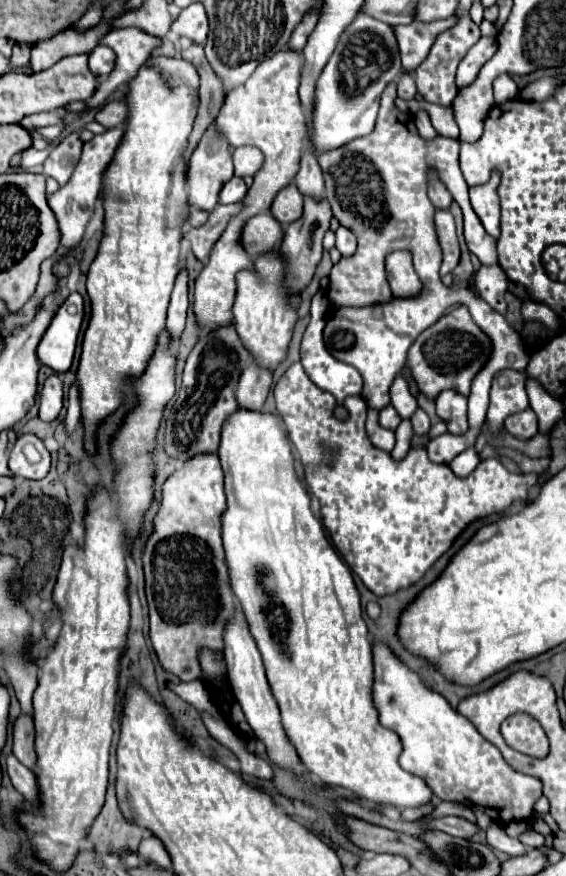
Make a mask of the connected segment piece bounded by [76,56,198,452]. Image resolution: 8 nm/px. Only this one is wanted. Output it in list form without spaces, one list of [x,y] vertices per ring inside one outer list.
[[[150,56],[150,62],[154,64],[144,64],[140,66],[136,78],[132,78],[126,84],[126,104],[130,108],[128,118],[126,118],[126,130],[122,136],[122,142],[112,158],[112,162],[106,166],[104,174],[102,174],[102,202],[104,202],[104,232],[102,232],[102,240],[100,240],[100,248],[98,254],[94,258],[94,262],[90,264],[90,272],[88,272],[88,296],[92,302],[92,316],[88,322],[88,328],[84,332],[84,342],[82,342],[82,358],[80,358],[80,366],[78,366],[78,388],[80,388],[80,398],[82,398],[82,420],[84,420],[84,430],[86,430],[86,448],[90,452],[94,452],[94,430],[98,426],[98,422],[108,416],[110,412],[114,412],[120,406],[120,394],[126,388],[126,378],[132,376],[140,376],[146,368],[146,360],[148,356],[152,356],[154,346],[156,346],[156,336],[158,332],[164,330],[166,326],[166,308],[170,302],[170,292],[174,286],[174,278],[178,272],[178,262],[180,262],[180,250],[184,244],[184,224],[188,222],[188,210],[192,208],[188,204],[188,192],[186,192],[186,172],[188,172],[188,164],[184,160],[186,148],[188,148],[188,136],[192,132],[192,124],[196,118],[196,110],[198,110],[198,72],[196,68],[186,62],[186,60],[176,60],[176,58],[168,58],[168,56]]]

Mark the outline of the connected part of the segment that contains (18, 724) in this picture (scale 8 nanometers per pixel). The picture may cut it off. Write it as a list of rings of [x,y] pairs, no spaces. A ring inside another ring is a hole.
[[[20,716],[14,722],[14,756],[34,770],[36,764],[36,748],[34,748],[34,722],[30,716]]]

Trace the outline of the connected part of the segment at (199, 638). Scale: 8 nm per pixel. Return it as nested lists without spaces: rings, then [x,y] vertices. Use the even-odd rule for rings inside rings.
[[[212,452],[192,456],[164,482],[154,534],[142,556],[150,606],[150,640],[162,668],[180,680],[202,680],[198,648],[224,648],[222,630],[236,608],[220,538],[220,514],[224,508],[224,472],[218,456]]]

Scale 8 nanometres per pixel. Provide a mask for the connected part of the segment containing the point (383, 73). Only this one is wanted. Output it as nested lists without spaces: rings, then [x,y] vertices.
[[[358,14],[356,20],[340,36],[338,46],[316,84],[316,108],[312,114],[312,136],[310,136],[316,146],[316,152],[338,148],[348,140],[372,132],[380,94],[386,88],[386,84],[398,80],[400,74],[402,66],[394,28],[366,14]]]

